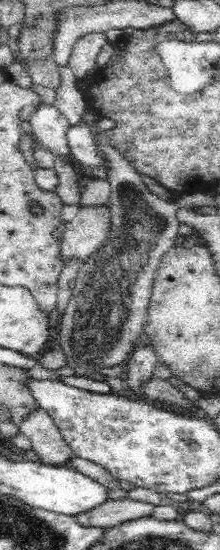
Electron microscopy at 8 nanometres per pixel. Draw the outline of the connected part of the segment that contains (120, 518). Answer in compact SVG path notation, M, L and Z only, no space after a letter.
M125 497L124 499L107 500L103 506L83 512L77 521L83 526L105 527L106 529L125 524L130 520L147 518L154 513L153 504L140 502Z

